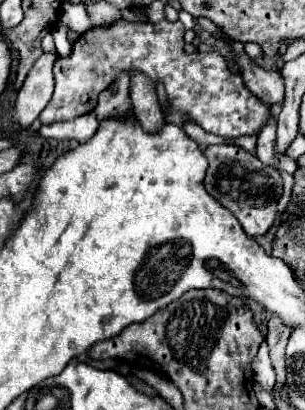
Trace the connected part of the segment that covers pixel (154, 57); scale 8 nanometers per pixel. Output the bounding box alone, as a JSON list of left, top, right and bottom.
[41,20,269,136]

